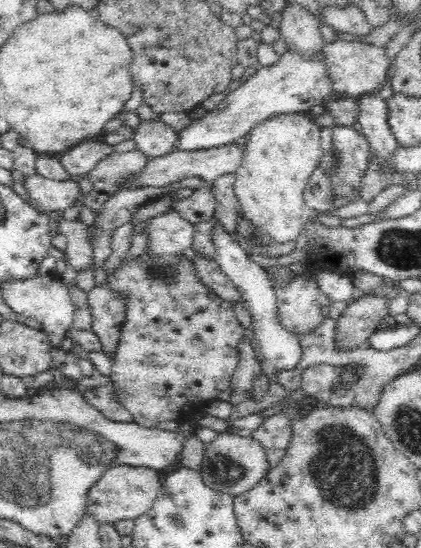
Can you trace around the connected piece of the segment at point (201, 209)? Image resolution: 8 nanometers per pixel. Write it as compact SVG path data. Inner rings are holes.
M209 183L194 189L189 197L175 202L173 210L193 224L213 218L216 202L211 188L213 185Z

